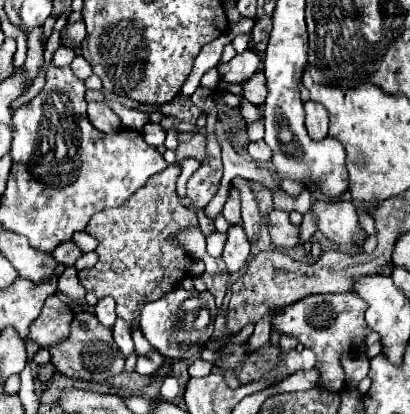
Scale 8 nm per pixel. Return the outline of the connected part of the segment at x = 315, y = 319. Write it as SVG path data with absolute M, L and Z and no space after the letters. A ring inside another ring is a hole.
M324 294L324 296L308 296L300 302L294 302L292 306L286 306L282 314L278 314L272 320L272 328L276 328L280 334L290 334L300 340L302 346L316 352L318 366L322 370L320 388L340 392L344 388L344 370L340 366L340 354L348 352L352 348L354 336L366 336L366 322L364 312L368 304L356 294Z

